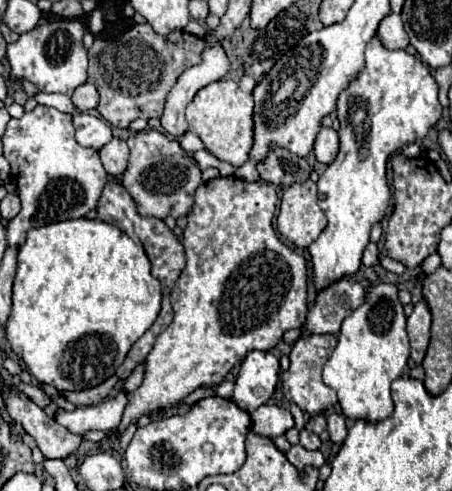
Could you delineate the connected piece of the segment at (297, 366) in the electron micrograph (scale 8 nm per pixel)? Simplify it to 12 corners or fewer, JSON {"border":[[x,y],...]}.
{"border":[[300,336],[282,394],[316,416],[338,404],[322,382],[336,336]]}

